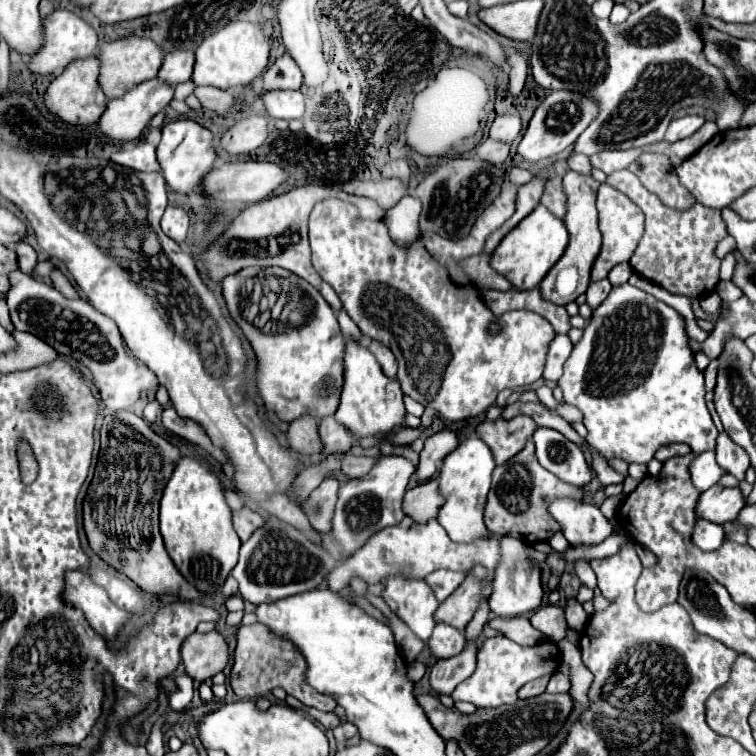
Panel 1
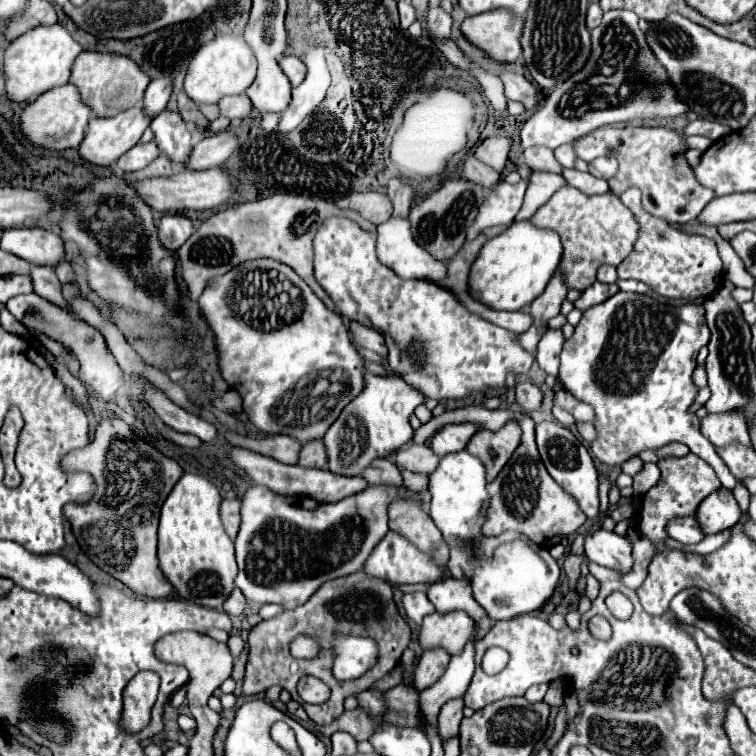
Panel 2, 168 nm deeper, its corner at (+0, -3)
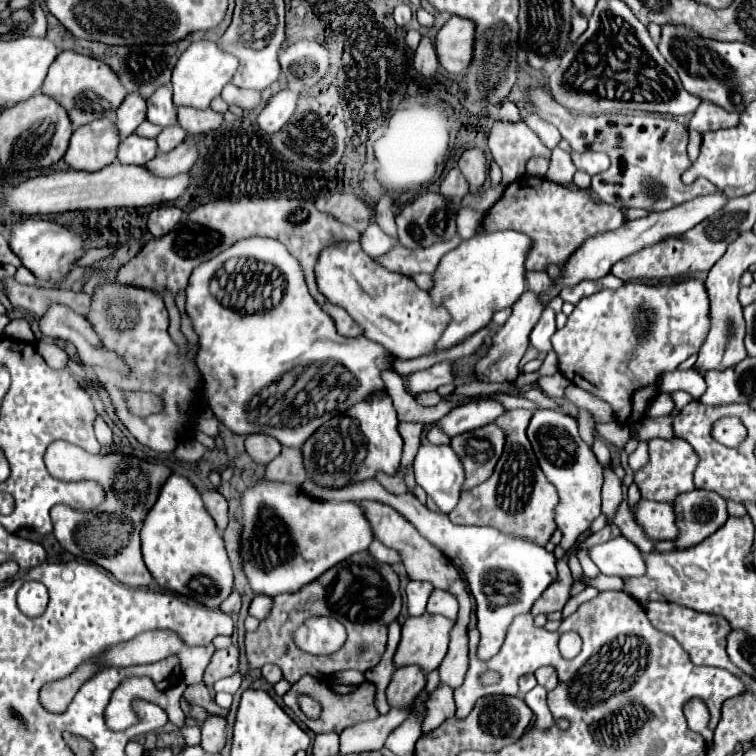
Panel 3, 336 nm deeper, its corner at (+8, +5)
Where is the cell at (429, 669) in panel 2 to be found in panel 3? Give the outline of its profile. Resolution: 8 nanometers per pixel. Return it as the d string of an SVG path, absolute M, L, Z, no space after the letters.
M404 666L392 674L386 688L386 700L390 708L406 708L424 690L426 674L418 666Z

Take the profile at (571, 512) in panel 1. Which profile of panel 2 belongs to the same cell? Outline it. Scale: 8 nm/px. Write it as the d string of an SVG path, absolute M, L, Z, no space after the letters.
M596 530L586 536L584 550L590 562L628 572L632 568L632 546L616 532Z

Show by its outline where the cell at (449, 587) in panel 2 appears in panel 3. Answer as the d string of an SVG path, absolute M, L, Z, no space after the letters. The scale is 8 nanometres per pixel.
M434 590L428 600L428 614L442 614L450 620L456 620L458 614L458 602L452 598L452 594L444 590Z

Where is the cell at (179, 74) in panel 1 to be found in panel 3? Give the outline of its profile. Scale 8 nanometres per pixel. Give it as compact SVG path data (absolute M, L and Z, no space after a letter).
M140 94L126 96L126 100L116 110L114 118L116 134L120 138L134 134L134 130L140 126L140 122L144 122L144 118L146 118L146 100Z

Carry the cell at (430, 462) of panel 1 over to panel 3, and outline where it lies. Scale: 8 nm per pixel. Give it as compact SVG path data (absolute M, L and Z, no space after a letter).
M480 400L466 406L458 406L452 412L448 412L442 420L438 420L438 426L452 438L456 434L464 434L468 430L482 428L486 424L492 424L498 416L502 416L506 410L496 400Z

